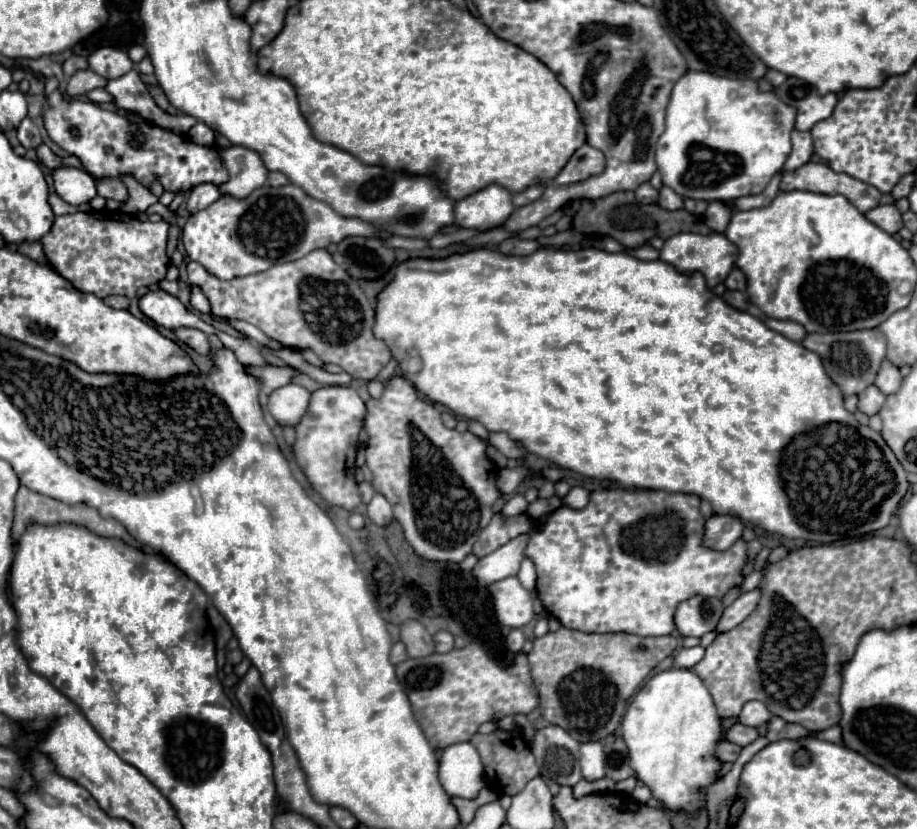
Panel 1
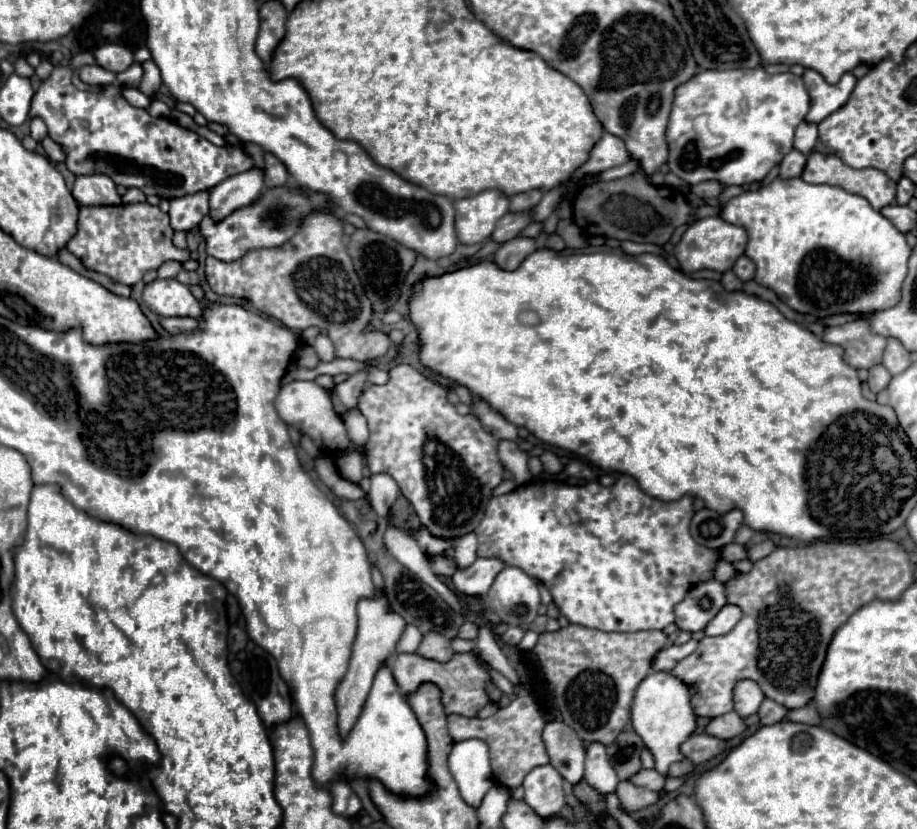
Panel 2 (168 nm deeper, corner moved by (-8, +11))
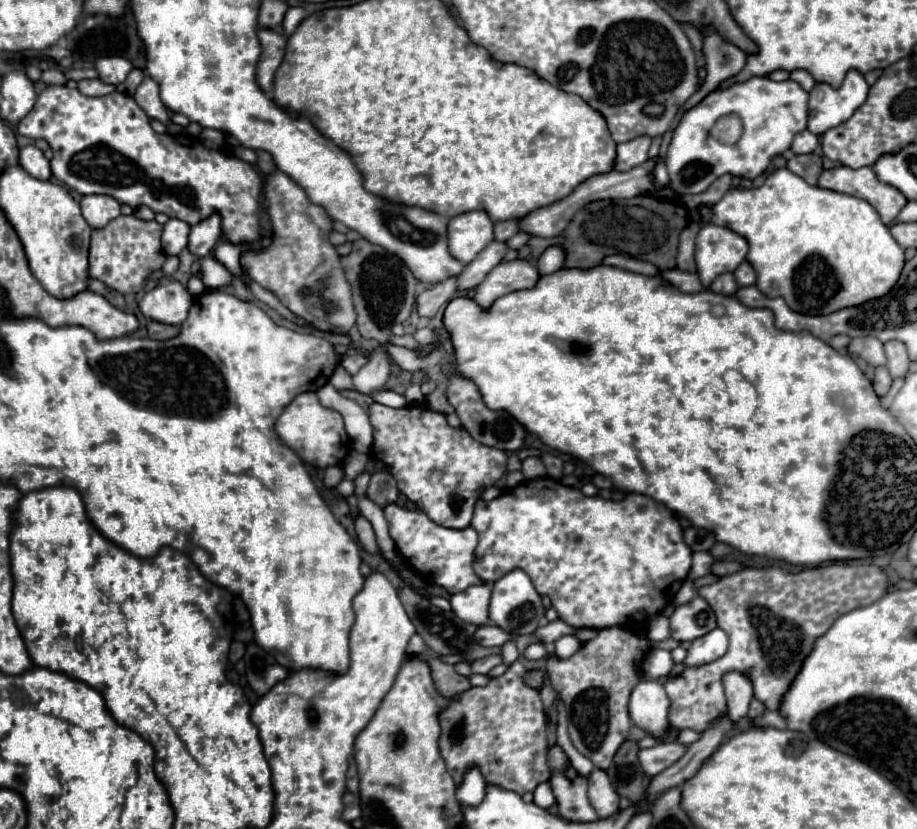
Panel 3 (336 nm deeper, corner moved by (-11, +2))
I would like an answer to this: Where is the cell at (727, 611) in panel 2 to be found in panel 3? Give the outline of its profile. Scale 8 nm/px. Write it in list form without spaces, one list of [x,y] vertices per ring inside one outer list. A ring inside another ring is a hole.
[[[715,628],[707,636],[701,636],[699,640],[693,640],[691,648],[687,650],[687,658],[681,664],[675,664],[669,678],[683,672],[683,668],[687,668],[687,666],[707,664],[707,662],[713,662],[713,660],[721,658],[727,652],[727,644],[729,644],[729,636],[721,628]]]

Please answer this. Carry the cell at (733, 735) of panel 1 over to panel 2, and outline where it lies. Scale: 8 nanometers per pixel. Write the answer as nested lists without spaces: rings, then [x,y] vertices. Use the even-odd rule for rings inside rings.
[[[736,711],[724,713],[716,719],[712,719],[706,727],[704,733],[712,735],[712,737],[720,737],[720,739],[732,739],[736,735],[740,735],[744,731],[744,721]]]

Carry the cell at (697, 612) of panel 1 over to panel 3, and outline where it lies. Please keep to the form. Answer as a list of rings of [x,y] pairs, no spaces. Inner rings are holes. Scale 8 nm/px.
[[[695,596],[689,604],[677,606],[669,622],[671,622],[671,638],[679,642],[691,642],[699,636],[705,636],[717,626],[711,606],[701,596]]]

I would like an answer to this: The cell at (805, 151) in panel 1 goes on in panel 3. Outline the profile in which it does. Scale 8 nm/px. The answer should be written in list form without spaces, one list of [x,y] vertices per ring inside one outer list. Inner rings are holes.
[[[803,130],[799,132],[799,136],[795,136],[793,144],[791,144],[791,150],[795,154],[811,154],[819,144],[819,138],[815,134],[811,134],[809,130]]]

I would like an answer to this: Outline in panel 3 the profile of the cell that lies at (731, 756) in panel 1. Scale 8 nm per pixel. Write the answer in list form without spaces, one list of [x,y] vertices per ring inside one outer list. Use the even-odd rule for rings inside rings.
[[[659,742],[653,748],[639,752],[639,762],[643,764],[643,772],[647,776],[655,776],[669,766],[673,766],[683,754],[687,752],[687,746],[681,742]]]

